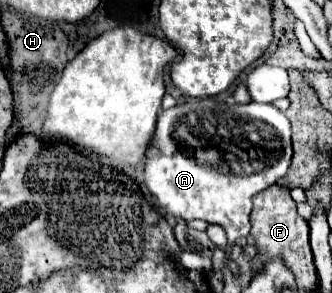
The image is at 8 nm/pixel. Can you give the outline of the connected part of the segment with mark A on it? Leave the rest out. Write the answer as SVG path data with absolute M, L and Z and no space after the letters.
M215 97L189 99L159 113L155 133L145 151L145 185L155 197L157 209L161 213L181 217L185 221L203 219L207 223L221 225L227 233L225 250L229 254L239 237L249 235L249 213L253 195L271 187L279 177L287 173L289 165L291 123L277 107L261 103L229 105L217 101Z

